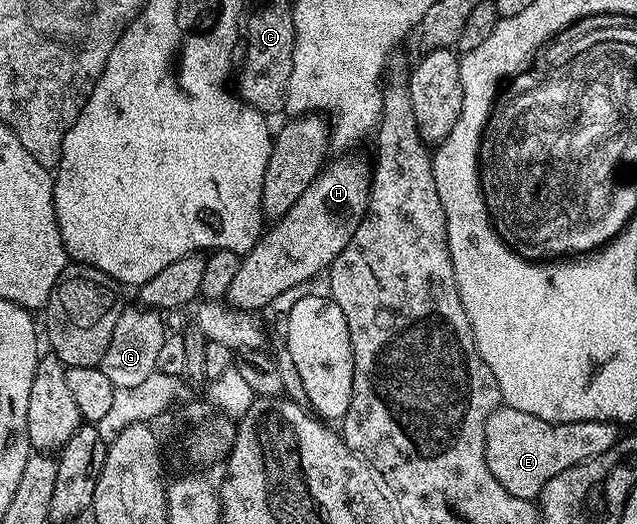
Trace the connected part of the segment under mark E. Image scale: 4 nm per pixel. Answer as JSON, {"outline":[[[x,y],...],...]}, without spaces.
{"outline":[[[502,404],[487,419],[485,458],[491,475],[499,479],[503,488],[519,499],[533,501],[540,498],[545,484],[555,479],[559,471],[567,471],[587,459],[595,459],[595,455],[603,455],[603,451],[611,451],[618,438],[618,426],[611,421],[544,421],[527,415],[527,411]]]}

